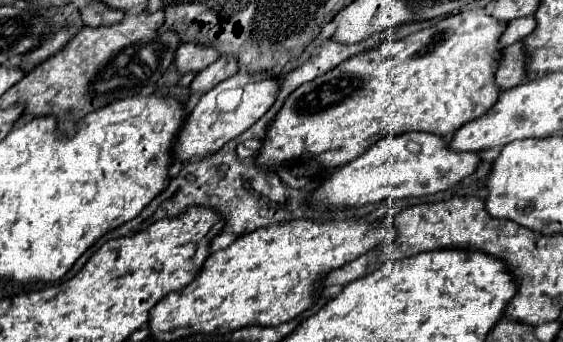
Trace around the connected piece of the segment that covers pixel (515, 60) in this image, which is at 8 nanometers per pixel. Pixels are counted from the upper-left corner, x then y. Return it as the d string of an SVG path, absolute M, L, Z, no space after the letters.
M514 43L502 51L502 57L498 61L498 69L494 73L494 81L500 89L512 89L520 81L524 81L524 53L522 43Z

